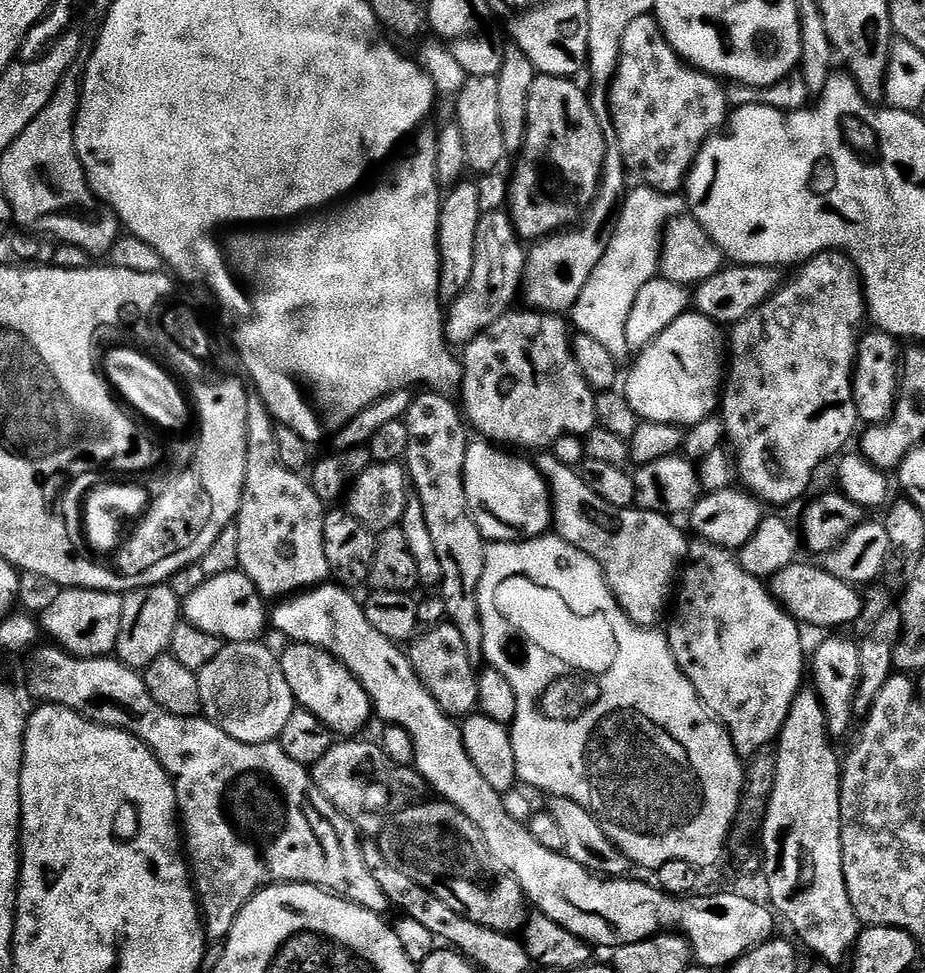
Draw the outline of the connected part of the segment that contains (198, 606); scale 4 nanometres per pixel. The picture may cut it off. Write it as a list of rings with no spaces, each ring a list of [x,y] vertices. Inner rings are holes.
[[[239,570],[230,574],[218,574],[209,576],[182,601],[182,616],[187,623],[198,626],[198,630],[206,630],[206,634],[214,634],[229,644],[241,644],[242,642],[256,642],[270,624],[270,612],[266,607],[265,597],[246,578],[246,574]]]

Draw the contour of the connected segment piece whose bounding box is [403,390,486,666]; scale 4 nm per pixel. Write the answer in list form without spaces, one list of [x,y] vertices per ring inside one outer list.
[[[431,390],[421,393],[421,396],[413,399],[403,419],[406,430],[410,430],[406,471],[411,491],[418,502],[422,502],[422,514],[426,514],[426,526],[430,529],[430,539],[434,541],[434,550],[438,550],[438,563],[442,565],[438,595],[446,602],[447,623],[452,624],[458,634],[462,634],[466,654],[473,666],[480,666],[485,659],[478,594],[484,573],[486,541],[470,514],[466,498],[464,467],[470,428],[453,397]]]

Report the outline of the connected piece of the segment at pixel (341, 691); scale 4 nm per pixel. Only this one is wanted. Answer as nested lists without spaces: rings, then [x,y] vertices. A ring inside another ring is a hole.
[[[295,642],[287,646],[285,652],[279,653],[280,665],[297,705],[310,710],[337,737],[352,738],[363,733],[360,731],[367,726],[368,719],[373,719],[374,709],[360,679],[324,648]]]

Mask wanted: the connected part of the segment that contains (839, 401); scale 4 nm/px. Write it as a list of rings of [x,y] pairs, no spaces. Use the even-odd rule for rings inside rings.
[[[829,250],[818,253],[813,260],[807,261],[799,269],[796,280],[785,283],[758,310],[754,310],[744,320],[739,320],[731,329],[730,336],[730,367],[726,372],[726,379],[722,385],[722,403],[718,408],[718,415],[724,421],[724,434],[731,451],[734,453],[734,463],[738,473],[738,480],[747,491],[765,505],[792,504],[812,484],[816,471],[823,460],[831,461],[839,457],[849,447],[848,439],[855,437],[856,424],[861,423],[858,410],[852,401],[852,370],[856,367],[856,348],[860,344],[862,329],[866,321],[866,301],[864,298],[864,281],[856,264],[849,256],[842,252]]]

